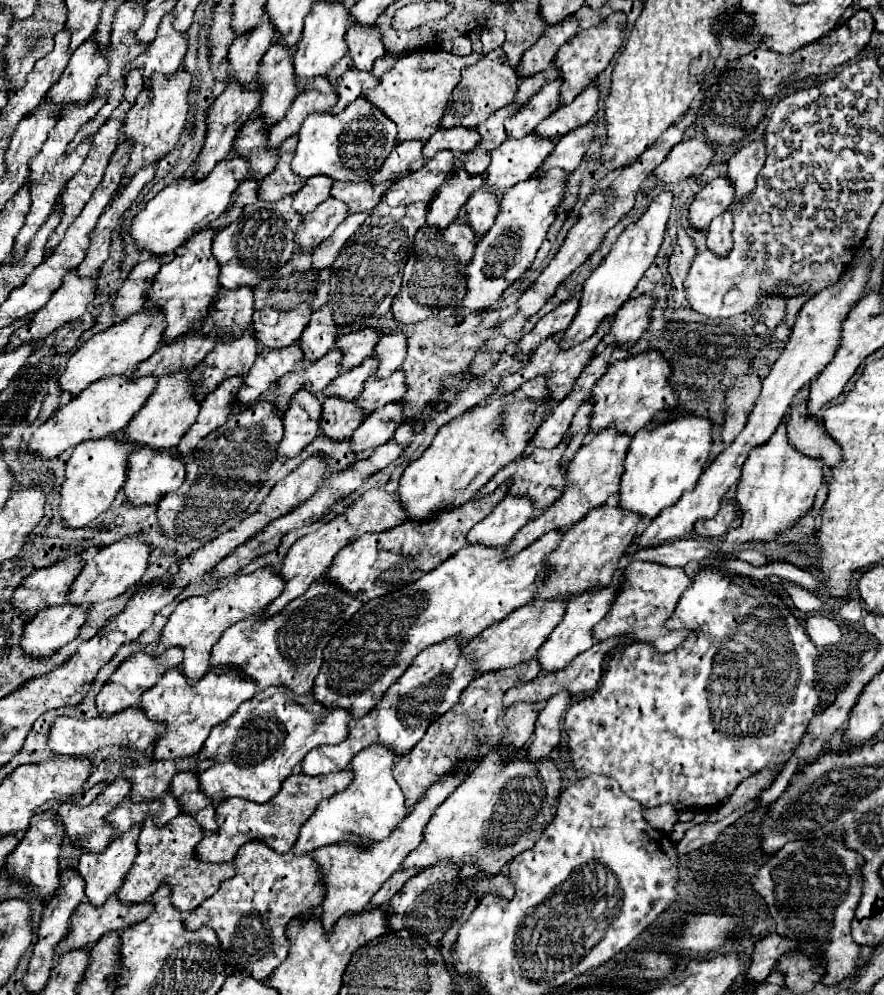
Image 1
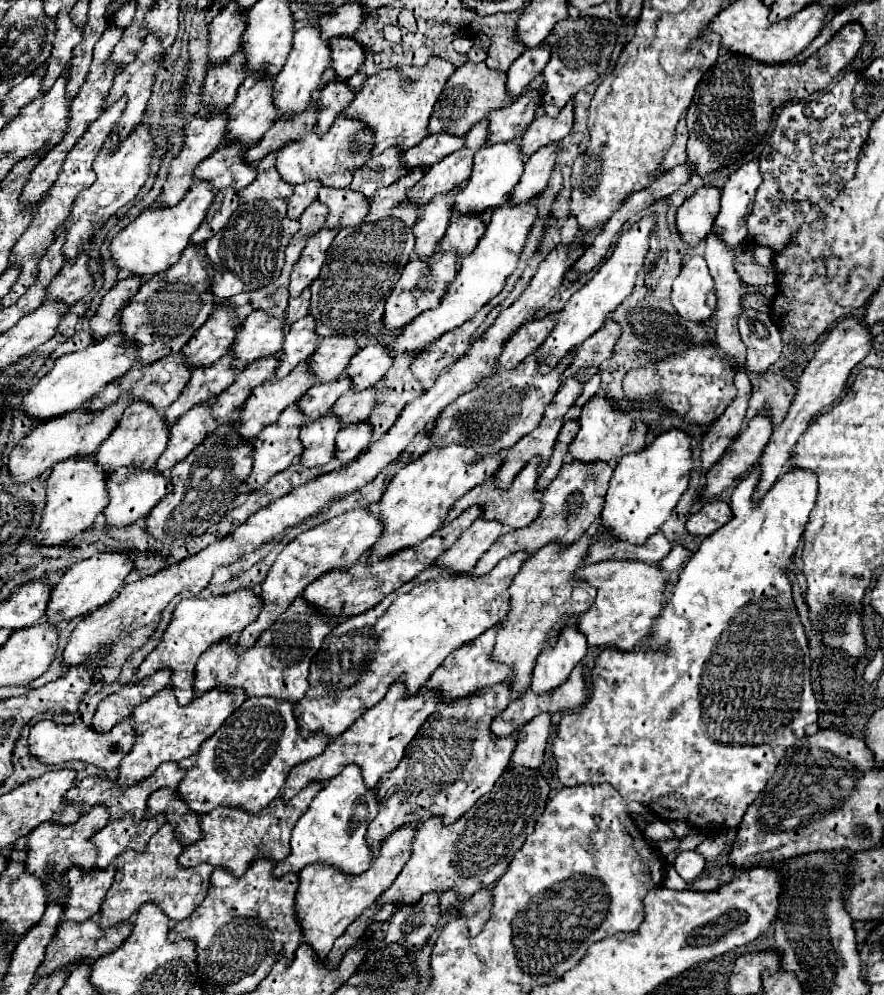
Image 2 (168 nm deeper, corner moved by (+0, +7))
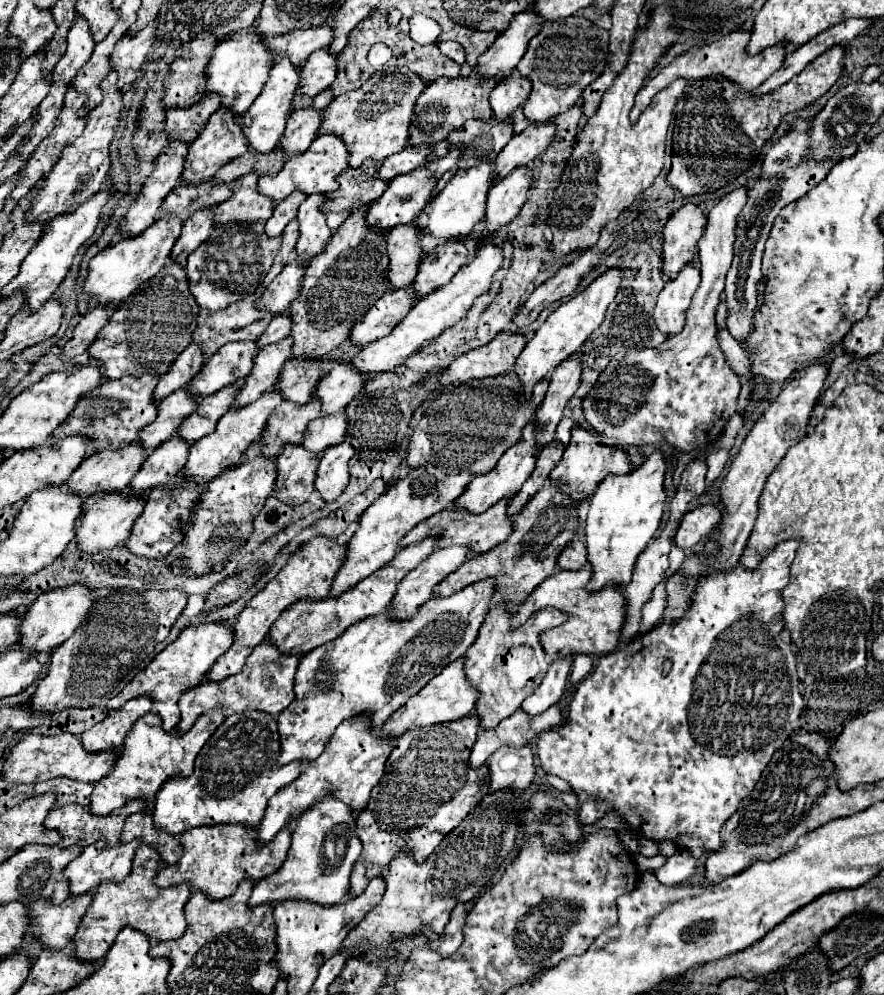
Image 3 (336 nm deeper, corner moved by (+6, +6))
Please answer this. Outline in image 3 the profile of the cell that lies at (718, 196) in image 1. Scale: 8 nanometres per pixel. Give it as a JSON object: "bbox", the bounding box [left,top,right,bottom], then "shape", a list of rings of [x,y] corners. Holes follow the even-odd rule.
{"bbox":[662,204,706,278],"shape":[[[686,204],[670,216],[662,232],[662,272],[668,278],[676,278],[678,272],[692,262],[704,226],[706,216],[694,204]]]}

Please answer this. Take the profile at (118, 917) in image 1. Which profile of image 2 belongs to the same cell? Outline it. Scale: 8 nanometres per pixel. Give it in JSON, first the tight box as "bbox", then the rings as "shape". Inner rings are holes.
{"bbox":[38,921,132,977],"shape":[[[62,921],[58,925],[58,933],[56,933],[56,939],[52,939],[52,943],[48,945],[46,949],[46,959],[42,961],[40,969],[38,969],[38,977],[44,977],[44,975],[50,975],[58,969],[66,969],[70,963],[76,963],[80,959],[88,959],[90,963],[96,961],[98,957],[114,951],[132,931],[132,923],[130,921],[122,921],[120,925],[114,925],[112,929],[102,929],[100,923],[96,921],[82,921],[82,923],[74,923],[74,921]]]}

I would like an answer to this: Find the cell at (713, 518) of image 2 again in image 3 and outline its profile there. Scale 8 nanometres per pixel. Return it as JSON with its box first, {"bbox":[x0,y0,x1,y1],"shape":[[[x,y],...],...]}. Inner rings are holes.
{"bbox":[674,504,722,550],"shape":[[[704,504],[704,506],[698,506],[698,508],[686,512],[680,522],[680,528],[674,536],[674,544],[682,550],[694,548],[696,544],[700,544],[702,540],[708,538],[708,534],[720,522],[720,516],[722,514],[714,504]]]}

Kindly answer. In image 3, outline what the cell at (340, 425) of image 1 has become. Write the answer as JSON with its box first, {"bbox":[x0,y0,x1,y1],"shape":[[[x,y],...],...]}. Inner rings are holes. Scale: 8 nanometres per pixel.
{"bbox":[274,446,320,506],"shape":[[[284,446],[276,458],[276,490],[274,496],[290,506],[304,504],[314,492],[314,478],[320,456],[304,450],[302,446]]]}

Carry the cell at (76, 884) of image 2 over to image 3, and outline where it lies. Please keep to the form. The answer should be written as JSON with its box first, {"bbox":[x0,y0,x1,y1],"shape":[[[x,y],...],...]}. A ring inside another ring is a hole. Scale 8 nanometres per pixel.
{"bbox":[30,894,92,950],"shape":[[[92,894],[72,896],[58,906],[48,904],[46,900],[34,902],[30,910],[30,928],[32,936],[46,948],[64,950],[70,942],[86,908],[92,902]]]}

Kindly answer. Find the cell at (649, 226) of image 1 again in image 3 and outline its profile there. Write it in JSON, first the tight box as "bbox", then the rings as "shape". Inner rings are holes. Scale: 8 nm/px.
{"bbox":[514,268,622,398],"shape":[[[610,268],[608,272],[604,272],[584,292],[576,294],[572,300],[558,306],[548,316],[548,320],[536,330],[536,334],[526,342],[524,350],[520,352],[520,356],[516,358],[516,364],[514,364],[514,372],[522,382],[522,392],[526,398],[532,396],[532,388],[536,386],[538,380],[550,376],[550,372],[560,362],[564,362],[570,354],[578,352],[578,348],[588,340],[588,336],[602,324],[606,308],[614,300],[616,292],[620,288],[620,278],[622,278],[622,272],[618,268]]]}

